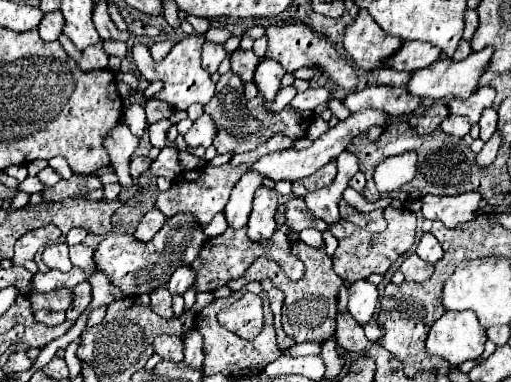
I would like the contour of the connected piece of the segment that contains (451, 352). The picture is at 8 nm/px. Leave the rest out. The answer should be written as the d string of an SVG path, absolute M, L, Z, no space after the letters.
M465 310L465 312L445 312L429 330L427 336L427 352L445 358L451 366L457 366L465 360L477 360L483 354L483 344L487 336L481 324L475 318L475 312Z

